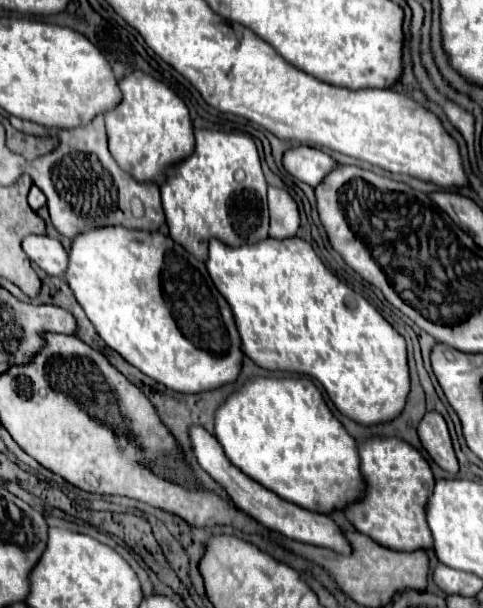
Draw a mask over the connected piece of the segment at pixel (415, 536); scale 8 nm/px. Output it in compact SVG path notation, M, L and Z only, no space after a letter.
M374 437L358 447L360 469L368 485L368 495L344 509L348 521L364 535L384 547L398 551L432 549L434 539L426 523L426 503L434 489L434 475L428 461L402 439Z

